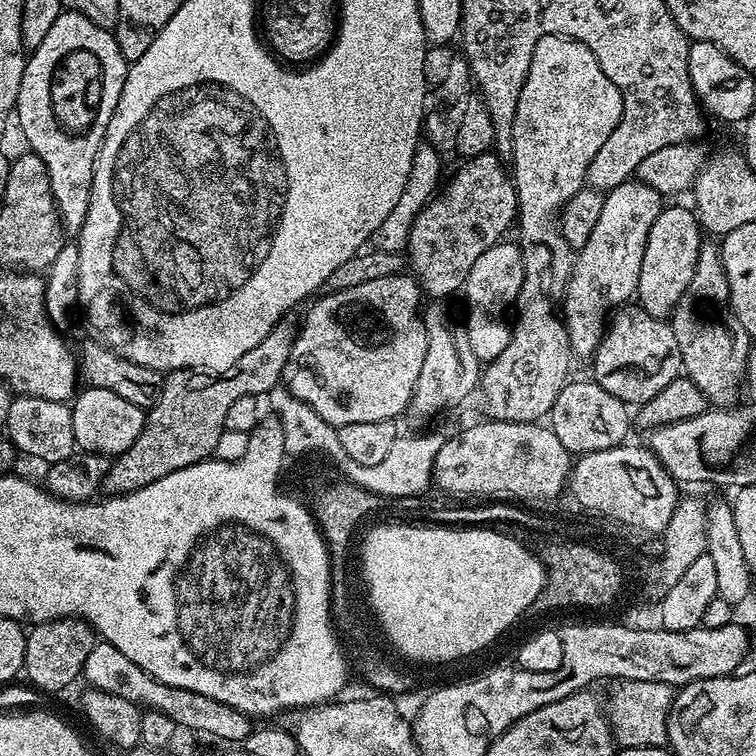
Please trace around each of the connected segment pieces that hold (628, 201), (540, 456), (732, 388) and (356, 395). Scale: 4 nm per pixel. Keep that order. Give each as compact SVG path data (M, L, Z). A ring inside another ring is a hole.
M635 178L606 193L602 214L590 238L586 238L586 246L576 252L574 270L564 291L562 319L577 357L593 355L612 314L635 297L638 274L642 274L642 254L646 254L646 238L650 238L650 226L654 226L661 207L660 193Z
M484 418L481 424L447 437L433 464L432 480L435 487L456 496L495 498L500 502L507 501L507 496L512 500L552 500L565 491L573 463L551 427L540 422Z
M712 243L700 244L698 261L695 262L690 286L687 287L686 294L676 303L670 317L670 326L678 343L685 375L698 386L708 402L716 406L732 406L741 399L739 396L742 396L746 362L754 346L754 340L746 334L742 322L738 322L738 318L732 313L730 282L726 282L726 266L722 264L719 243Z
M401 274L390 278L378 278L371 282L362 282L362 286L350 286L313 299L311 301L311 304L313 303L312 309L305 314L304 321L302 319L299 321L296 341L290 350L290 358L284 367L283 383L289 392L316 410L326 422L335 426L349 424L350 422L395 421L397 419L396 415L403 408L405 411L411 405L414 386L418 382L418 373L421 372L422 362L426 359L426 326L424 325L420 296L422 297L422 289L419 283L411 275Z

